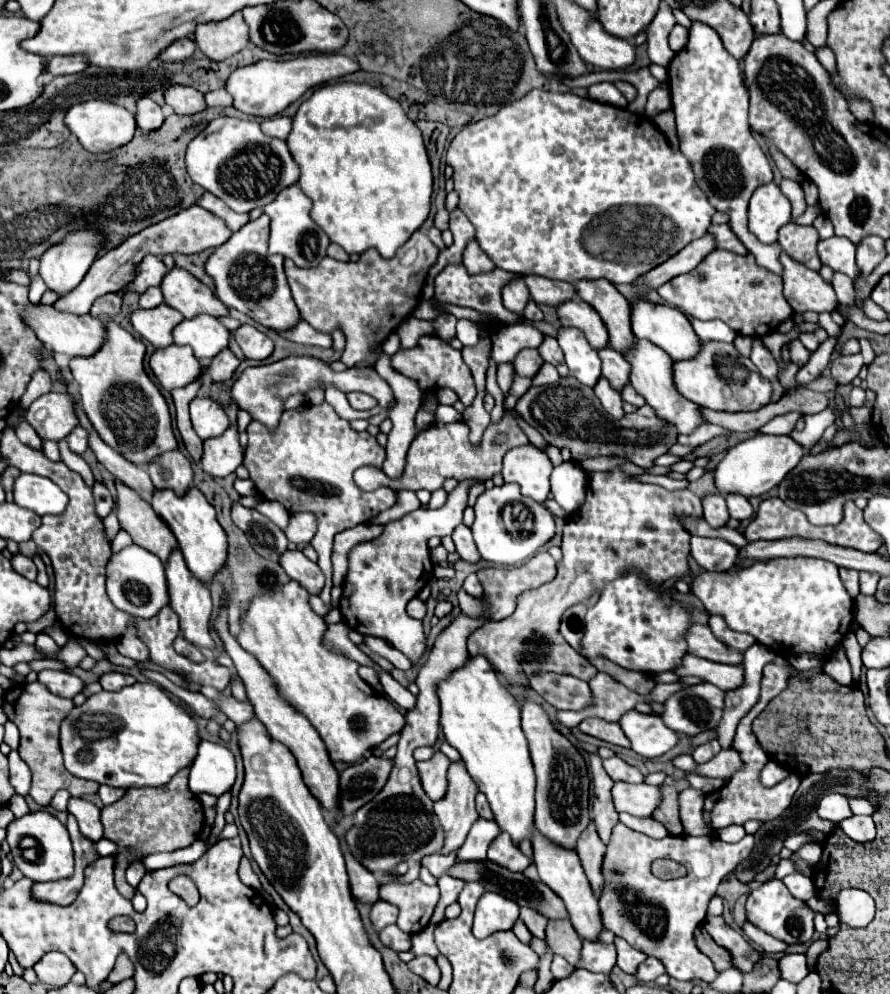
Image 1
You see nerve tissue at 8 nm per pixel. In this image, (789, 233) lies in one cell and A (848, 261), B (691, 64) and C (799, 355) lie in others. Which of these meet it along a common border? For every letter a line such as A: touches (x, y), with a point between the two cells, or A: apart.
A: touches (818, 253)
B: touches (779, 245)
C: apart

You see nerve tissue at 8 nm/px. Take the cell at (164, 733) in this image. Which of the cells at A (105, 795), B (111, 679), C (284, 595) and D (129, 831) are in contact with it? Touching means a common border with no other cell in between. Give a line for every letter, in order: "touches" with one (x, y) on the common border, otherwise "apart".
A: touches (113, 787)
B: touches (120, 689)
C: apart
D: touches (159, 786)

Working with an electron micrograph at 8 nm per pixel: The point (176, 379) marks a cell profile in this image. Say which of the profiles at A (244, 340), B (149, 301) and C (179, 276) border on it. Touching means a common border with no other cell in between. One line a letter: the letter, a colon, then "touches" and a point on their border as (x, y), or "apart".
A: apart
B: apart
C: apart

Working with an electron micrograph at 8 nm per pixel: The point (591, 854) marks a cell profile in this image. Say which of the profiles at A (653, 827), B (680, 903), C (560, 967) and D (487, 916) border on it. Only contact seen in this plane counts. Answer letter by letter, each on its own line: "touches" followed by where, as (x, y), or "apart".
A: apart
B: touches (602, 873)
C: apart
D: apart

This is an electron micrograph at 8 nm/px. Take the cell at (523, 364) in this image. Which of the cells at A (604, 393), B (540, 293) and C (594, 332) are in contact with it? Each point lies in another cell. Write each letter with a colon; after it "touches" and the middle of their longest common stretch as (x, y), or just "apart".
A: apart
B: apart
C: apart

